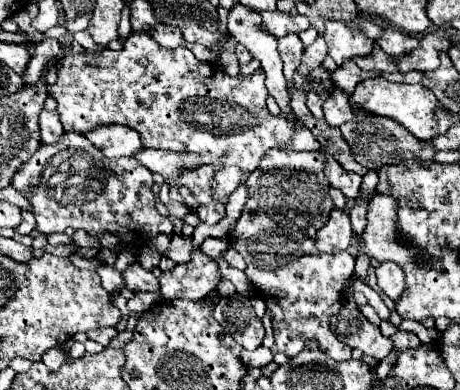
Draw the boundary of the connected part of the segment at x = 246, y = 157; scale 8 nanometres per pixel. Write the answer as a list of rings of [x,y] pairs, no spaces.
[[[132,32],[126,42],[122,44],[122,50],[114,52],[114,50],[102,50],[102,52],[84,52],[84,54],[68,54],[64,56],[64,60],[60,60],[60,70],[58,70],[58,82],[48,86],[48,94],[52,94],[56,100],[58,100],[58,112],[60,112],[60,122],[64,126],[66,132],[90,132],[94,130],[96,126],[102,126],[102,124],[122,124],[122,126],[128,126],[132,130],[136,130],[142,138],[142,144],[146,148],[160,148],[160,150],[168,150],[168,152],[194,152],[202,158],[202,164],[214,164],[214,160],[220,160],[220,168],[216,172],[216,176],[212,178],[212,200],[216,202],[222,202],[226,204],[228,202],[228,196],[240,186],[246,182],[248,174],[254,172],[258,168],[258,162],[262,160],[262,156],[270,150],[270,148],[280,148],[280,150],[296,150],[296,152],[318,152],[320,150],[320,144],[318,140],[312,136],[312,132],[296,118],[288,120],[284,118],[282,114],[274,116],[270,114],[268,106],[266,106],[266,86],[264,86],[264,74],[262,74],[262,68],[256,70],[254,74],[250,76],[228,76],[222,66],[212,66],[212,64],[204,64],[200,60],[196,60],[196,56],[184,48],[184,46],[178,46],[178,48],[162,48],[160,44],[156,44],[148,34],[144,32]]]

